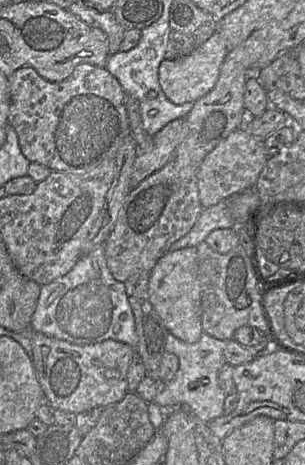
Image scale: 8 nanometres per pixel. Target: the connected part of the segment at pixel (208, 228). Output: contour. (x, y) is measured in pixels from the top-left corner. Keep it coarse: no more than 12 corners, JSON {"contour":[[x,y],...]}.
{"contour":[[225,201],[203,209],[169,248],[197,247],[216,229],[236,227]]}

